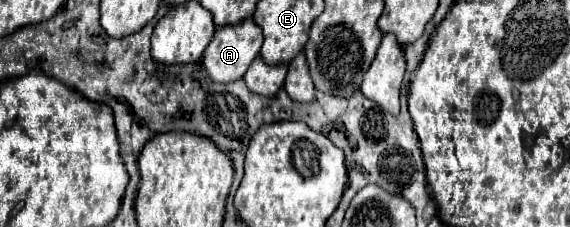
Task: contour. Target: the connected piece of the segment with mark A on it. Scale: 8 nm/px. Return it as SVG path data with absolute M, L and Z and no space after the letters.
M246 19L244 23L238 23L238 25L218 27L216 39L212 39L212 43L208 45L208 51L204 53L204 59L202 59L202 65L206 67L208 77L216 83L230 83L230 81L242 79L246 69L250 67L250 63L260 55L262 39L264 39L262 29L252 19Z

